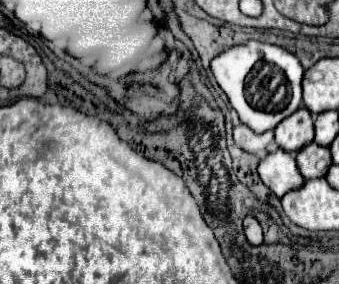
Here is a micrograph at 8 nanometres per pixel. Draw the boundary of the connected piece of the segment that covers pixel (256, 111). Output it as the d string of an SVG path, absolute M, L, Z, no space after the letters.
M248 40L246 44L232 46L218 54L210 62L210 68L218 86L228 96L230 106L254 132L274 130L278 122L282 122L288 114L296 112L302 106L300 82L304 76L304 68L298 58L286 48Z

